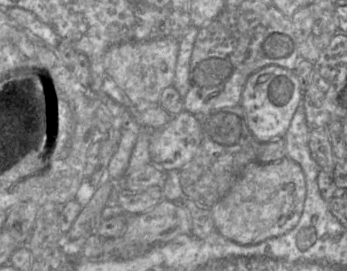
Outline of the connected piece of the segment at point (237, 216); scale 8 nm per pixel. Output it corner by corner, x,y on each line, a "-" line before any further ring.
289,158
262,164
247,164
229,192
210,208
215,230
240,245
255,245
281,236
299,222
306,198
306,181
301,167

